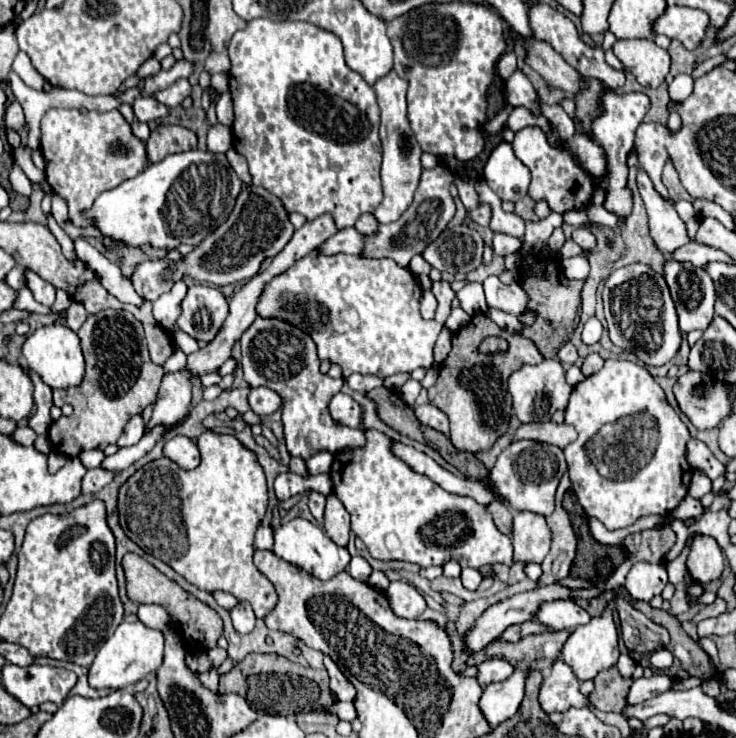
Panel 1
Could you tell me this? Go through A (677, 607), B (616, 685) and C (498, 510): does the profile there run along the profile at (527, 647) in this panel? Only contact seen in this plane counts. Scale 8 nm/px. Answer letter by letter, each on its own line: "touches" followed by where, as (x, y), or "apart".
A: apart
B: apart
C: apart

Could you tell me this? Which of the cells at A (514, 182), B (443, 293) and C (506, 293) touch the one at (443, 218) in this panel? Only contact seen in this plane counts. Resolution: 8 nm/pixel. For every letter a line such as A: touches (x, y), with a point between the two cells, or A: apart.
A: apart
B: apart
C: apart

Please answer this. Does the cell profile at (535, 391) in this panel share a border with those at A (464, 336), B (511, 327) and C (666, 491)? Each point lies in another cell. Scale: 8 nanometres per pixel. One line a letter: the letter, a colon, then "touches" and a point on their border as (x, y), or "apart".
A: touches (510, 375)
B: apart
C: touches (568, 398)

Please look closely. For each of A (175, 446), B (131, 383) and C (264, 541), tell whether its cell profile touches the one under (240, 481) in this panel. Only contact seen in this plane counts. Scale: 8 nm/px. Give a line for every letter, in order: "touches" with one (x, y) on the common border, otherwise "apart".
A: touches (185, 468)
B: apart
C: touches (254, 537)

